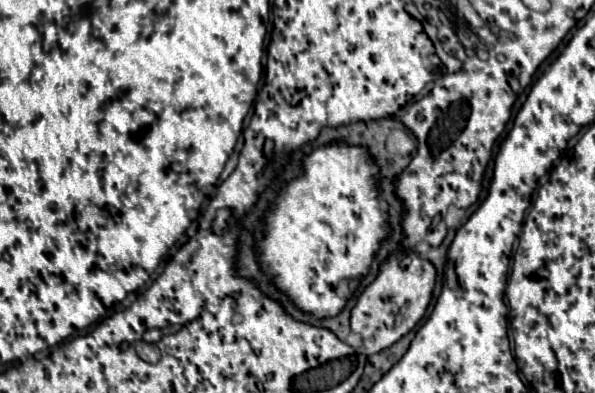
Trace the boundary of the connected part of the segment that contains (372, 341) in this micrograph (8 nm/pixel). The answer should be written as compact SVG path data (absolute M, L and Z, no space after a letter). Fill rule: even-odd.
M414 253L390 257L382 265L376 281L364 289L352 309L350 323L352 331L362 337L362 351L368 355L382 351L412 331L430 305L434 285L436 267L428 259L420 259Z

